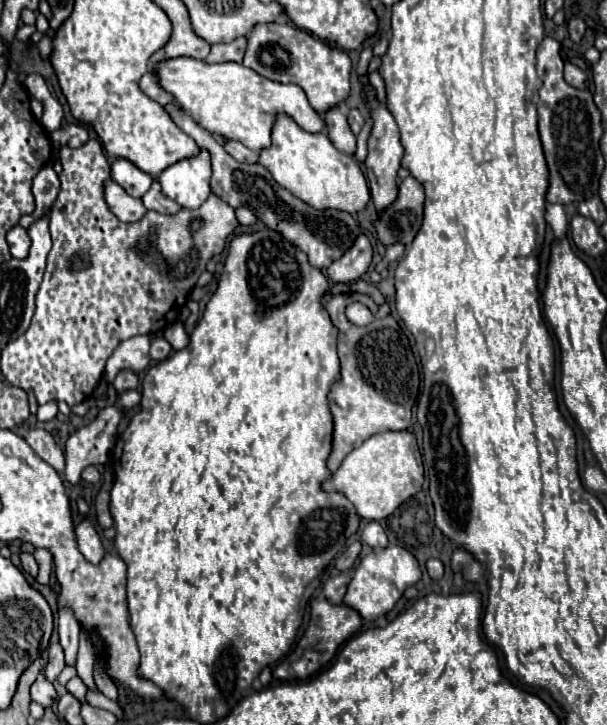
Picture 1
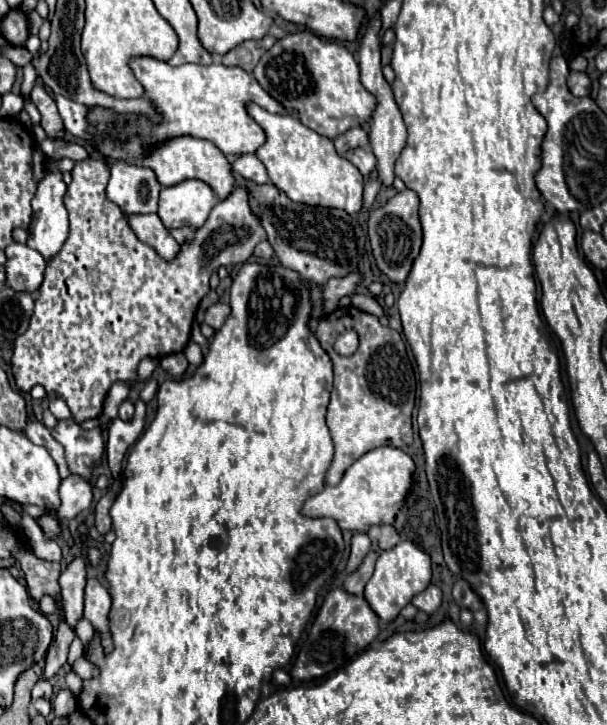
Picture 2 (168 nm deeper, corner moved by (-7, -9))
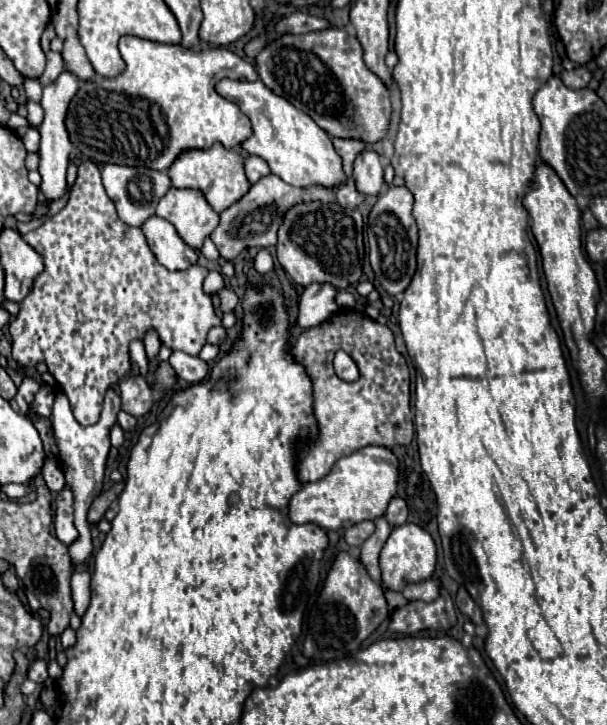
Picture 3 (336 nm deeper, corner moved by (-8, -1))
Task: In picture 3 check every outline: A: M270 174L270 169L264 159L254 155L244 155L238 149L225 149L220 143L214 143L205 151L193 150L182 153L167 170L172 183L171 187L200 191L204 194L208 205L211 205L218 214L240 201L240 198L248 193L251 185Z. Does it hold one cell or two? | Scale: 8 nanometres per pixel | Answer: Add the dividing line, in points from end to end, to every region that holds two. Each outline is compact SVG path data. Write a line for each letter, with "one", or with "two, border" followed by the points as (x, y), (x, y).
A: two, border (245, 155), (244, 174), (251, 184)

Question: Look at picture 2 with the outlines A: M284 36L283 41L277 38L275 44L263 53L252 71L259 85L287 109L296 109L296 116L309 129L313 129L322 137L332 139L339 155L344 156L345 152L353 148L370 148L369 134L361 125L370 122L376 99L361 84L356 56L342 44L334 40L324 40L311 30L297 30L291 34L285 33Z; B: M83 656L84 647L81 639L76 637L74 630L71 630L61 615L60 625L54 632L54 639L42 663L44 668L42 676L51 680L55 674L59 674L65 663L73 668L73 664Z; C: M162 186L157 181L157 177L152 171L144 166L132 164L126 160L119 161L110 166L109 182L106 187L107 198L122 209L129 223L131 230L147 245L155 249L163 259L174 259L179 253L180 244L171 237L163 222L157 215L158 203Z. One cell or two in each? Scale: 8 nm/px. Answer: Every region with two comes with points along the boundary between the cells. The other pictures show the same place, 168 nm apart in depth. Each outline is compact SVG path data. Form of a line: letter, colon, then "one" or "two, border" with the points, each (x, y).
A: two, border (360, 126), (353, 126), (332, 139)
B: two, border (75, 636), (70, 642), (68, 649), (68, 662)
C: two, border (155, 212), (134, 213), (126, 216)

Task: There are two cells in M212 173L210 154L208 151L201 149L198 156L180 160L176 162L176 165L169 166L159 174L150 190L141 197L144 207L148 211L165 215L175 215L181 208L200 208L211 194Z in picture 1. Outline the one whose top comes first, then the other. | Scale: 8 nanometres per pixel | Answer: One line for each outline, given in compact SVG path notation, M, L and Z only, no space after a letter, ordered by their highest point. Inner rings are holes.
M201 149L198 156L186 158L159 174L161 195L174 200L181 208L197 209L211 194L210 154Z
M157 180L154 181L150 190L141 197L141 200L148 211L165 215L175 215L181 210L181 206L174 202L174 200L170 200L166 196L161 195L160 184Z

